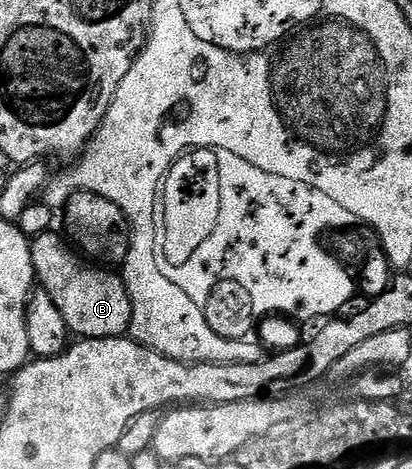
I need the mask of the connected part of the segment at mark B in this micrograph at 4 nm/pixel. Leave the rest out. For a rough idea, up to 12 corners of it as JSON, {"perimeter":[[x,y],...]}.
{"perimeter":[[51,230],[30,240],[41,291],[75,337],[125,337],[130,289]]}

